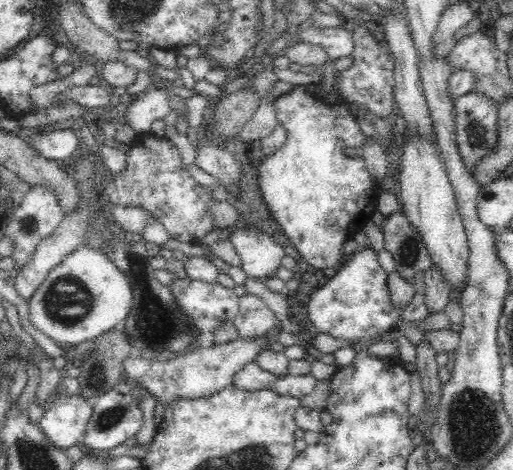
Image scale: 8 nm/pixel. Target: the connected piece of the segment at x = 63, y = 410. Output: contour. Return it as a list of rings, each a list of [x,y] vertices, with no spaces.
[[[81,393],[73,395],[60,394],[54,399],[53,403],[46,408],[38,424],[43,430],[43,433],[57,447],[69,450],[71,445],[75,445],[88,428],[89,420],[93,415],[93,401],[94,399],[89,399],[89,397],[85,397]]]

